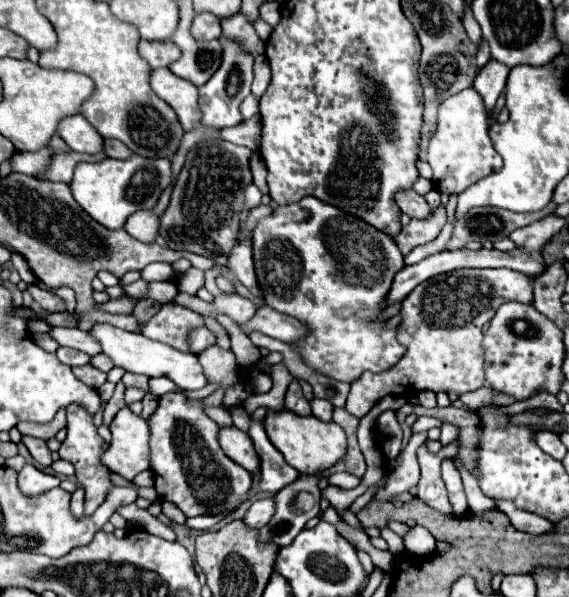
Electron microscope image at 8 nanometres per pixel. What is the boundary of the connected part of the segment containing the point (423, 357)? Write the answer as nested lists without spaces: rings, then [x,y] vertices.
[[[508,268],[470,270],[434,276],[418,284],[402,302],[402,322],[398,326],[398,340],[406,344],[406,356],[388,372],[364,372],[362,378],[352,382],[346,410],[362,418],[372,406],[388,394],[416,396],[422,390],[432,392],[472,392],[484,384],[484,348],[482,326],[492,320],[504,302],[532,304],[534,280],[522,272]]]

